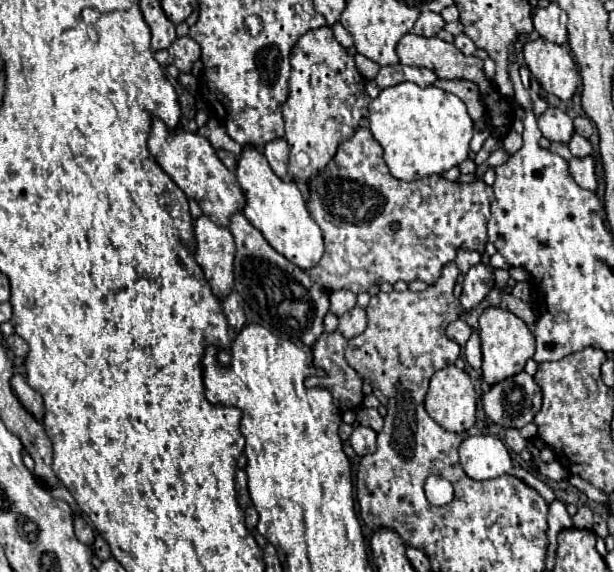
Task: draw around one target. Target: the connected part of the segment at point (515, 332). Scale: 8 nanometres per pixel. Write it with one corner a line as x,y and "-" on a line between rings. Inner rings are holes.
487,308
479,318
479,336
481,336
481,348
483,348
483,380
493,386
501,380
507,380
509,376
515,376
517,372
523,372
525,362
535,354
535,338
525,326
523,320
519,320
509,310
501,308

